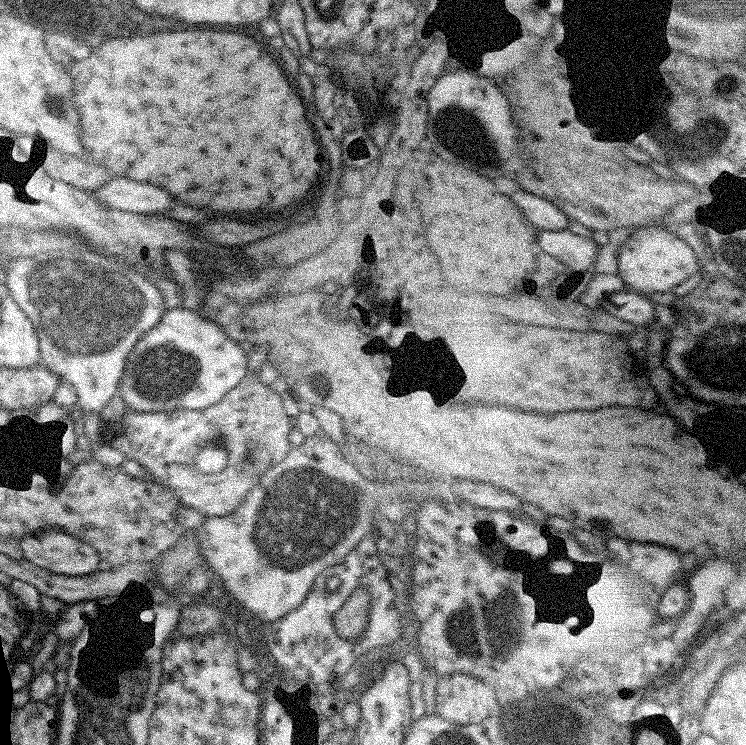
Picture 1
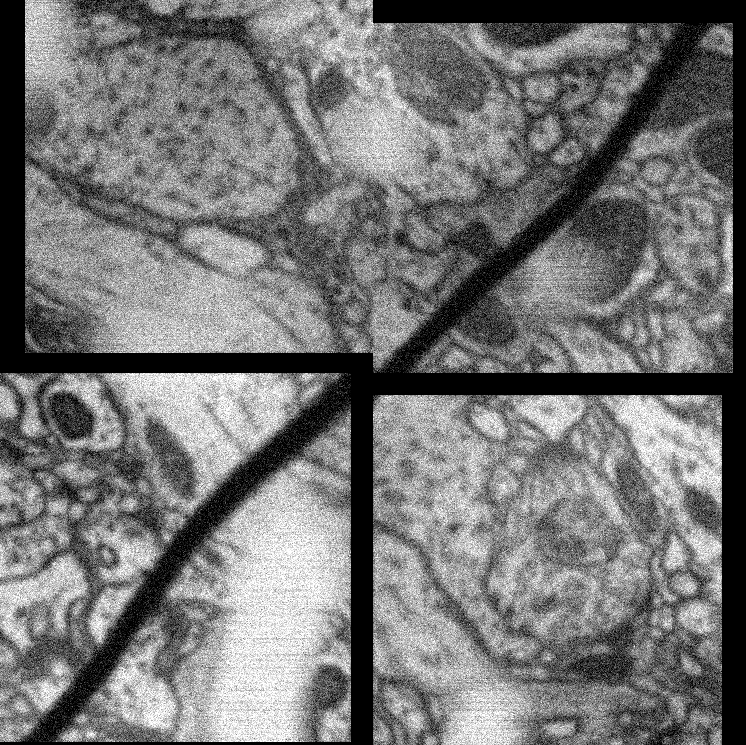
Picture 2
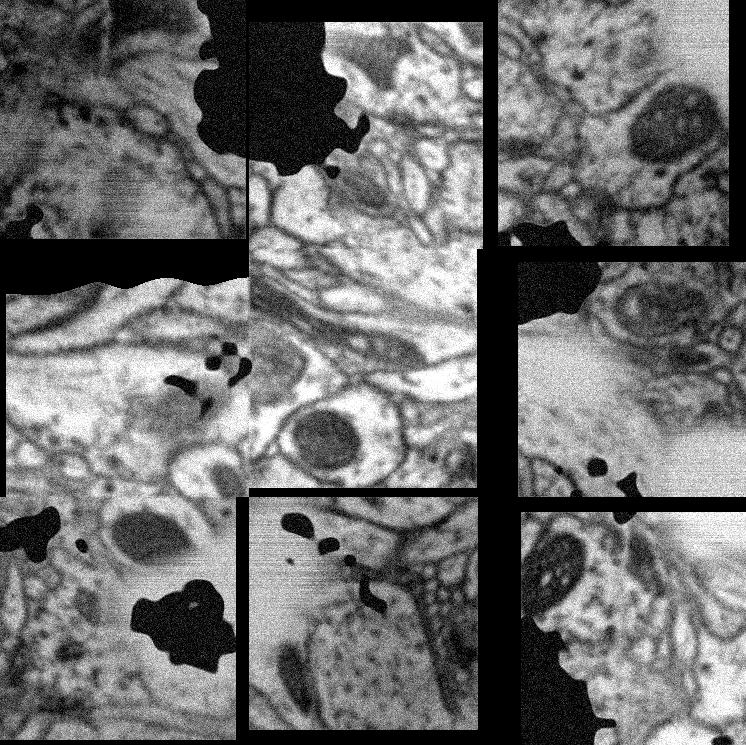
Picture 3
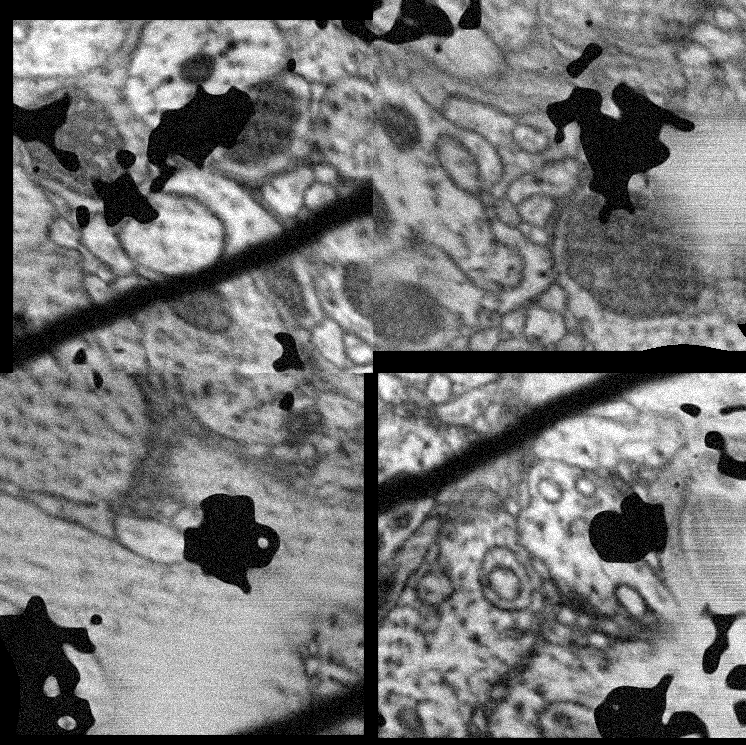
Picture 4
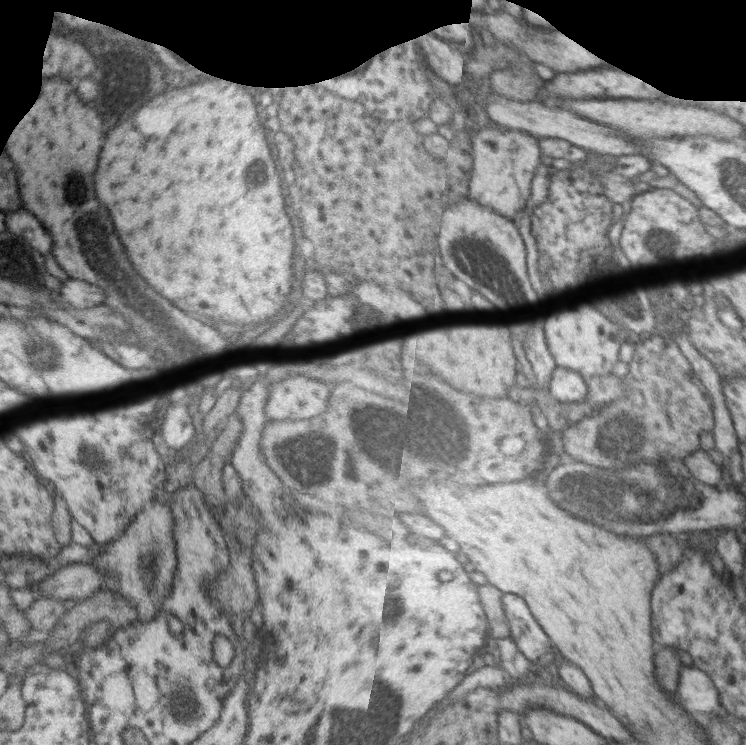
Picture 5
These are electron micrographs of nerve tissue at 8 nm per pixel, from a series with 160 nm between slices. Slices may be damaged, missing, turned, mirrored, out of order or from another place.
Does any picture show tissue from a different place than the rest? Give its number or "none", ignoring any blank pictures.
none

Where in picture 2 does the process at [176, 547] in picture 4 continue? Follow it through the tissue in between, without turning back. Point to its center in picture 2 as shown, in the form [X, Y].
[217, 245]

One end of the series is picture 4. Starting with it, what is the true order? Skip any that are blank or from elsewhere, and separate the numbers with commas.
4, 2, 1, 3, 5

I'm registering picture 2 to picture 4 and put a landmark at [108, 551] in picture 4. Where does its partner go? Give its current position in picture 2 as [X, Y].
[193, 268]

